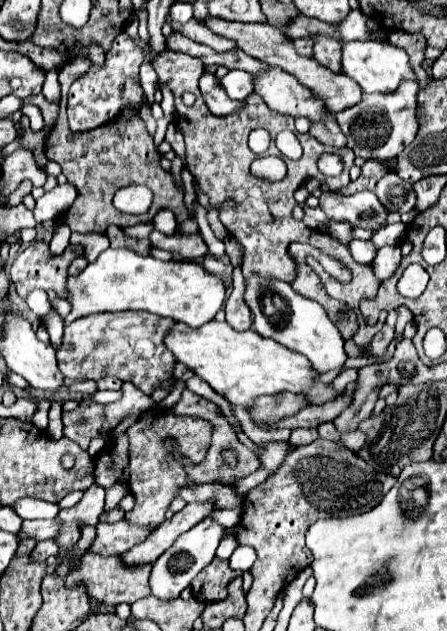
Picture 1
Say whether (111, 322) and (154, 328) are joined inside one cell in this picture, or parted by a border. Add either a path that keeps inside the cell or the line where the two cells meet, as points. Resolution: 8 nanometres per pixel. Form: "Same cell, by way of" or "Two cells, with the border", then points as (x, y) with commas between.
Same cell, by way of (132, 331)

